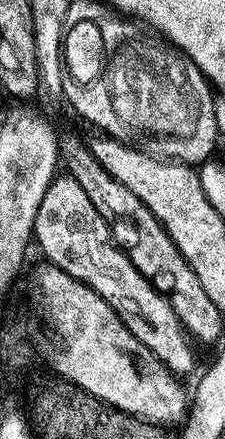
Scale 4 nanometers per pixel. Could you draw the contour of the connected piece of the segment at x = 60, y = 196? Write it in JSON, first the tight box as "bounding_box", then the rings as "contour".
{"bounding_box":[34,173,196,377],"contour":[[[67,173],[52,179],[48,186],[48,192],[44,194],[44,200],[40,202],[40,207],[36,211],[34,243],[35,246],[40,246],[41,253],[48,258],[45,260],[51,266],[65,271],[67,275],[102,297],[114,309],[127,328],[159,357],[172,374],[183,377],[183,375],[195,373],[196,351],[188,344],[190,335],[175,315],[170,299],[159,294],[151,282],[134,267],[126,252],[115,241],[113,228],[102,219],[98,210],[94,209],[93,203],[89,197],[86,197],[86,192],[78,185],[78,181],[72,179]]]}

